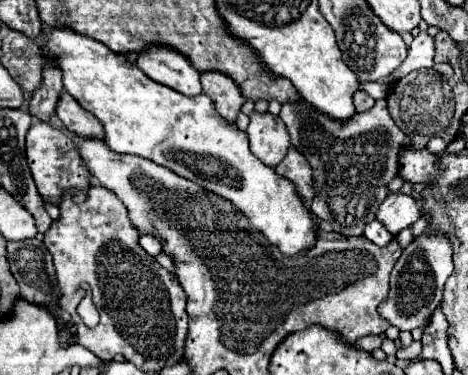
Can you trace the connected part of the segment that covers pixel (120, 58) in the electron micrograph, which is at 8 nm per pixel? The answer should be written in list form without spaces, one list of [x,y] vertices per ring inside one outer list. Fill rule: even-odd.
[[[66,28],[48,30],[42,36],[40,48],[44,54],[54,56],[58,60],[58,66],[62,70],[64,90],[72,94],[84,110],[88,110],[102,122],[104,142],[112,152],[148,158],[160,166],[170,168],[182,178],[188,178],[200,184],[202,188],[216,192],[216,196],[232,202],[238,212],[244,212],[248,222],[256,230],[260,230],[270,244],[278,246],[284,256],[296,256],[302,250],[308,250],[312,248],[312,244],[316,244],[316,232],[320,228],[312,212],[306,208],[304,200],[296,196],[296,186],[290,180],[282,180],[282,176],[276,176],[272,168],[268,168],[260,158],[256,158],[250,152],[246,132],[242,132],[238,124],[228,124],[228,120],[224,120],[224,116],[216,112],[208,96],[204,94],[194,98],[180,96],[176,90],[150,80],[140,68],[128,62],[124,54],[116,54],[104,44],[88,36],[78,36]]]

